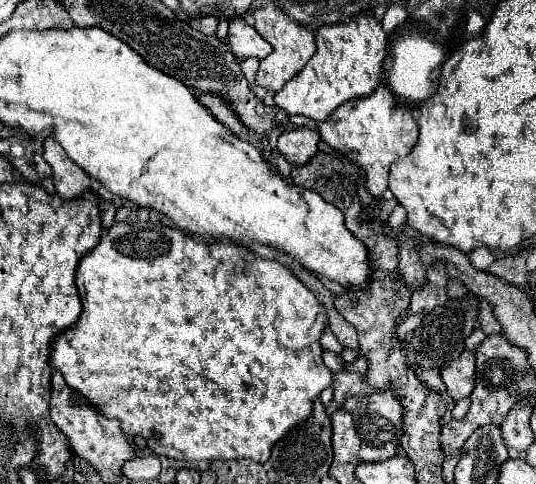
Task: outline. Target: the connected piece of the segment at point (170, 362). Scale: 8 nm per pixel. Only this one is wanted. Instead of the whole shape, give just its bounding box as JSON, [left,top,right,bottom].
[51,221,333,461]

